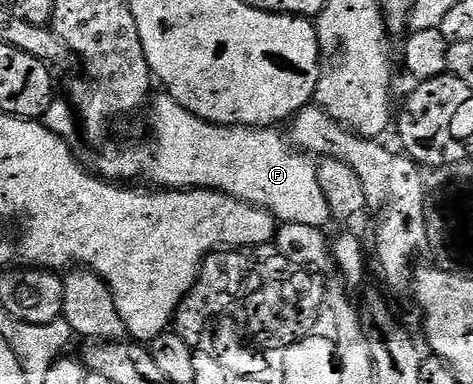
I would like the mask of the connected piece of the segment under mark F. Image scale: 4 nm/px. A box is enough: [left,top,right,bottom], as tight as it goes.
[93,91,332,229]

